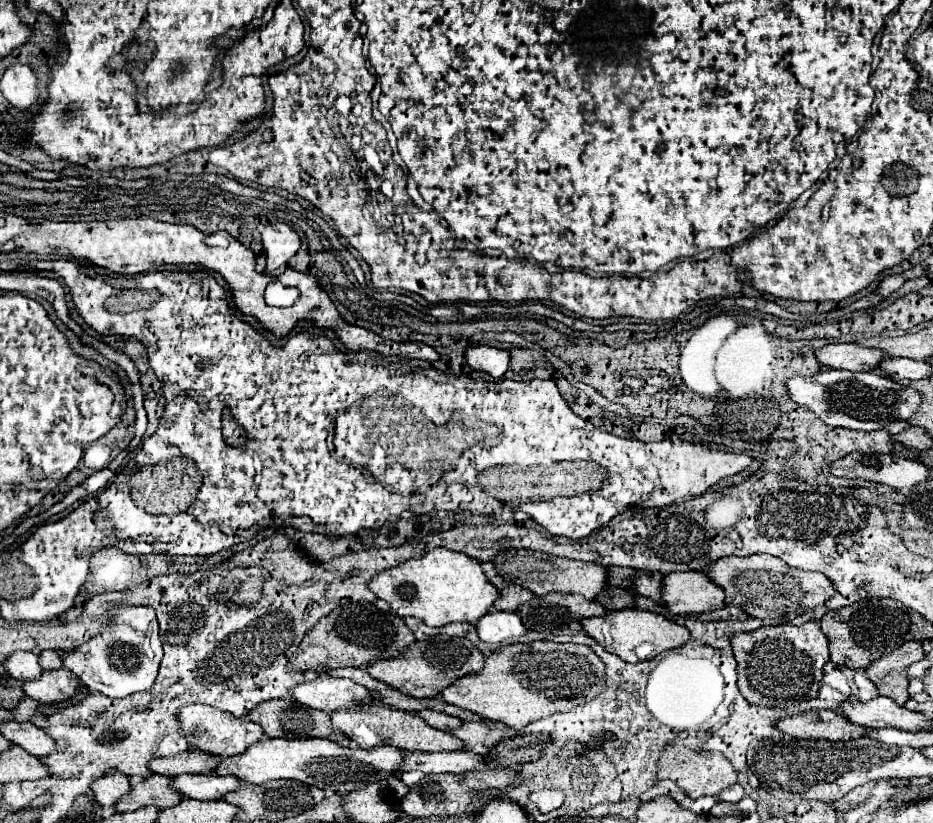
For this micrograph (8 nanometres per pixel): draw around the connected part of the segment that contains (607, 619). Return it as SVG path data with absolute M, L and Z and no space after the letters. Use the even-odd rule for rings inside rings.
M618 610L608 612L606 616L594 616L584 620L584 630L608 652L620 656L626 662L642 662L652 660L664 650L680 648L690 640L690 632L686 626L680 626L656 612L642 612L642 610Z

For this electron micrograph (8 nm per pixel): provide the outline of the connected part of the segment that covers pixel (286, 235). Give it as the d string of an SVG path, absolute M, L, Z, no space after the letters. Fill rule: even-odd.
M272 222L262 232L262 246L268 258L266 268L276 270L284 266L300 248L300 236L284 222Z

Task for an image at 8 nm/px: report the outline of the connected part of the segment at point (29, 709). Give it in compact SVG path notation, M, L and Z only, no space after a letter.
M24 698L24 700L20 700L20 704L12 710L14 712L14 718L16 720L22 720L22 722L30 722L32 720L32 716L36 716L36 712L38 712L38 702L36 700L32 700L32 698Z

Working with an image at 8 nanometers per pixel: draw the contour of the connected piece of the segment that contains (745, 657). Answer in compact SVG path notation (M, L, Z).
M810 620L804 626L780 624L732 636L732 650L738 662L738 688L742 696L762 708L798 708L806 698L816 698L822 684L822 668L830 660L828 638Z

